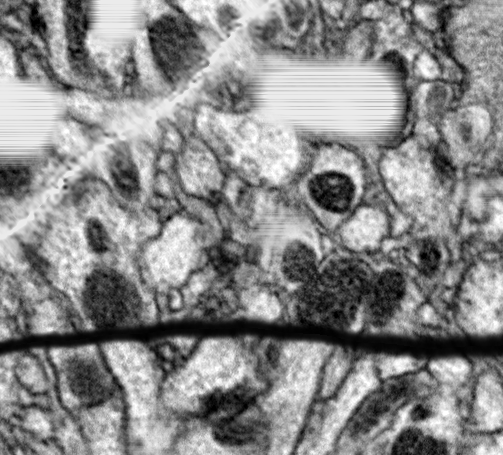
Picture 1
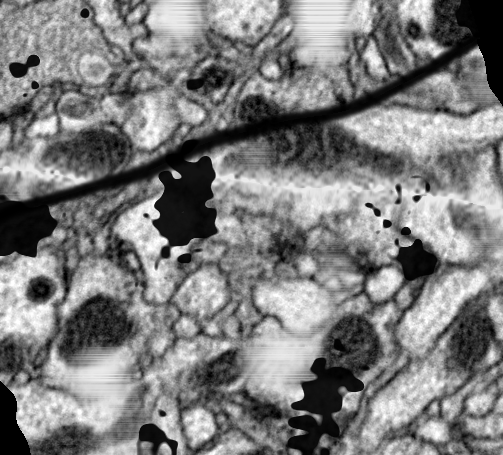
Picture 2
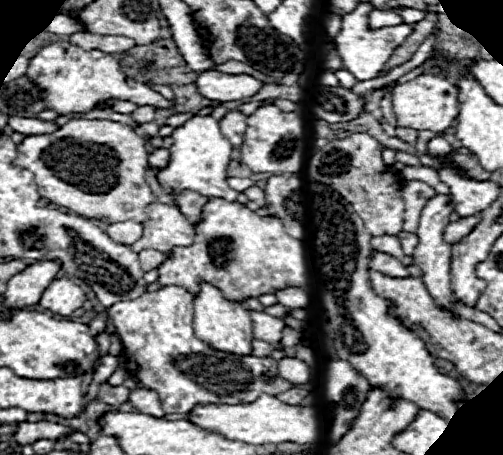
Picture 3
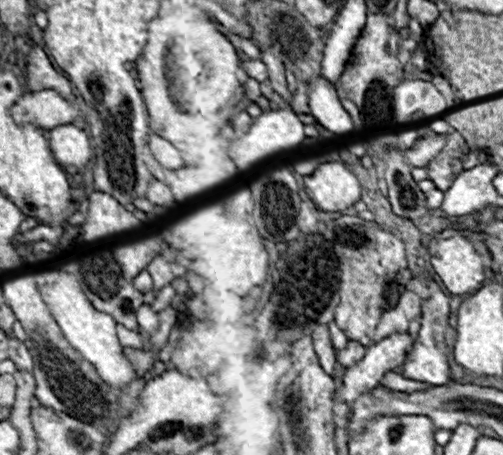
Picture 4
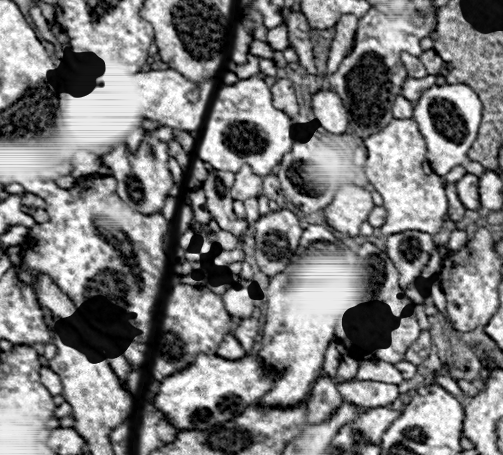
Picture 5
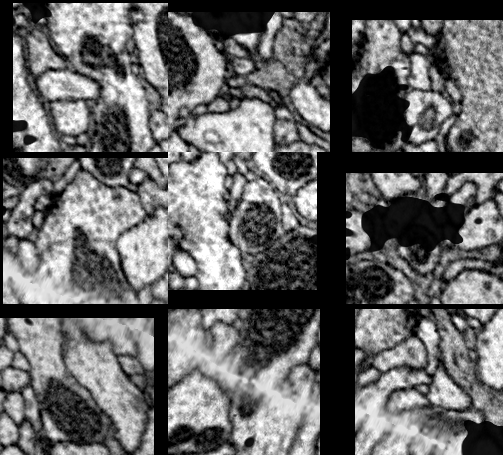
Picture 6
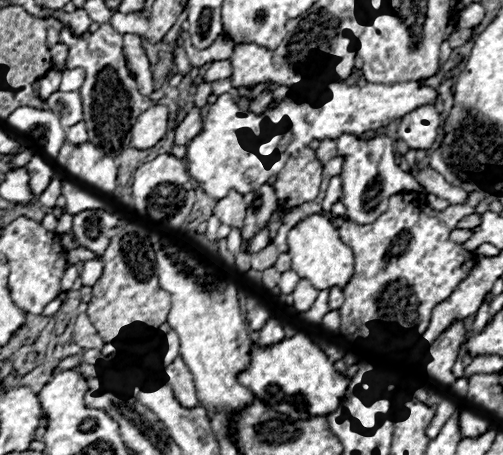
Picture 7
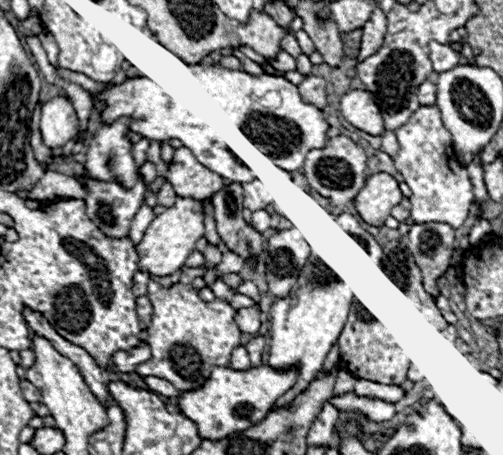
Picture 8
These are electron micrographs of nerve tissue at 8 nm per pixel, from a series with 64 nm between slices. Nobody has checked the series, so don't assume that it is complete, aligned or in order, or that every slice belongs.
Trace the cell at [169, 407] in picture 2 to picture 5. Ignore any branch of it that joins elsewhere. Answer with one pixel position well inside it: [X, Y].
[239, 125]

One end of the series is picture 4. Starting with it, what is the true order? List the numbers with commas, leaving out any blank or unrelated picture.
4, 3, 6, 2, 1, 7, 5, 8

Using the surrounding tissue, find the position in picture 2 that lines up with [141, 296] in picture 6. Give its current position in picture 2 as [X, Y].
[345, 299]

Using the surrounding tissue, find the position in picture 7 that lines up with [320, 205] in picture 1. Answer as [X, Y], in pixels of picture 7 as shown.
[177, 216]

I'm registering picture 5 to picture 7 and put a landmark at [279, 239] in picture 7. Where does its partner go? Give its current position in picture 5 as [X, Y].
[194, 215]

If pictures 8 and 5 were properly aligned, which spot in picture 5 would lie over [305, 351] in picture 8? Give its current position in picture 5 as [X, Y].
[306, 334]

